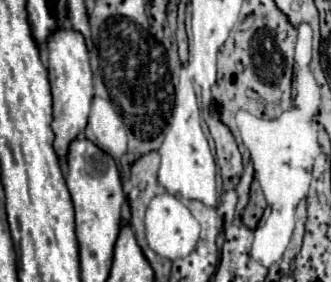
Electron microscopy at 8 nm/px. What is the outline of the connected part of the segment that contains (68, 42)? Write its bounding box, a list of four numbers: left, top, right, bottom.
[46,29,94,161]

